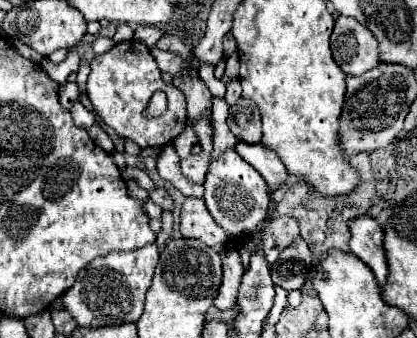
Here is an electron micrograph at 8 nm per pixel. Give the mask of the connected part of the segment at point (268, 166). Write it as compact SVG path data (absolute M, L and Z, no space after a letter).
M238 141L236 151L246 163L250 163L264 177L264 181L268 183L270 189L276 191L286 181L286 177L288 177L286 167L282 165L282 161L276 157L276 153L272 149L264 147L262 143L246 145L246 141Z

